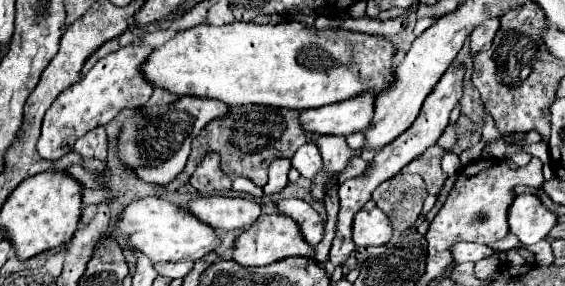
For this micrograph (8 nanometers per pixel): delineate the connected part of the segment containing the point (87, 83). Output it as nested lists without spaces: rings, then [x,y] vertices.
[[[130,43],[100,59],[78,83],[62,91],[44,115],[42,133],[36,145],[38,155],[48,161],[60,159],[72,151],[76,139],[94,127],[106,125],[114,115],[118,115],[118,111],[144,105],[154,91],[154,85],[150,85],[150,81],[146,81],[142,75],[142,65],[152,51],[154,47],[150,45]]]

